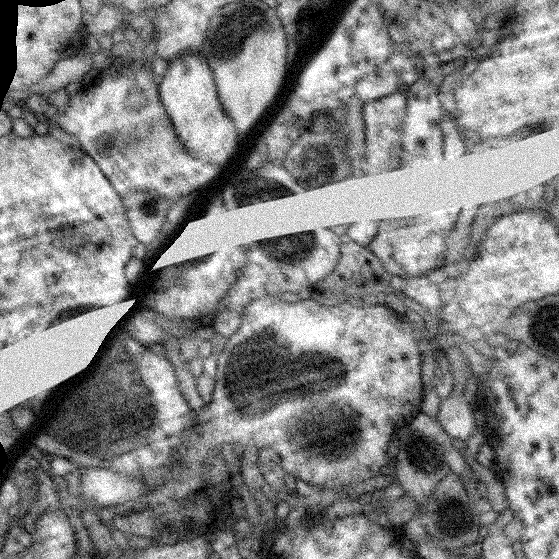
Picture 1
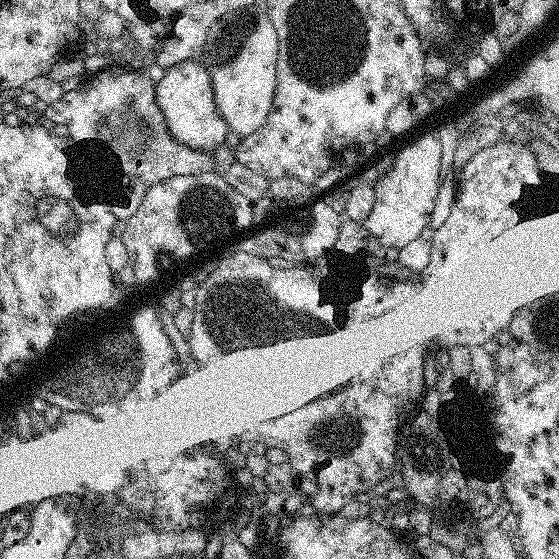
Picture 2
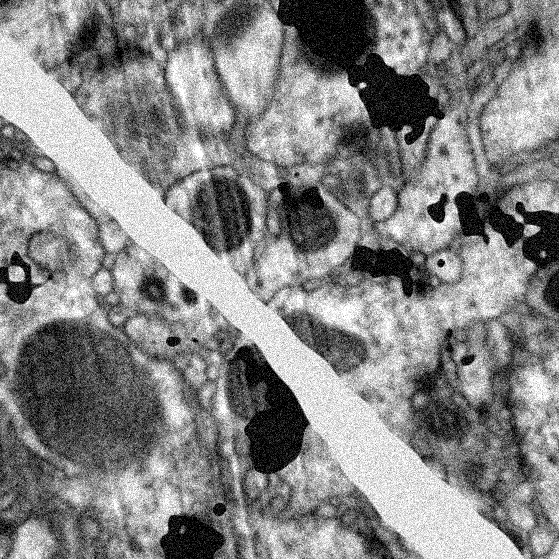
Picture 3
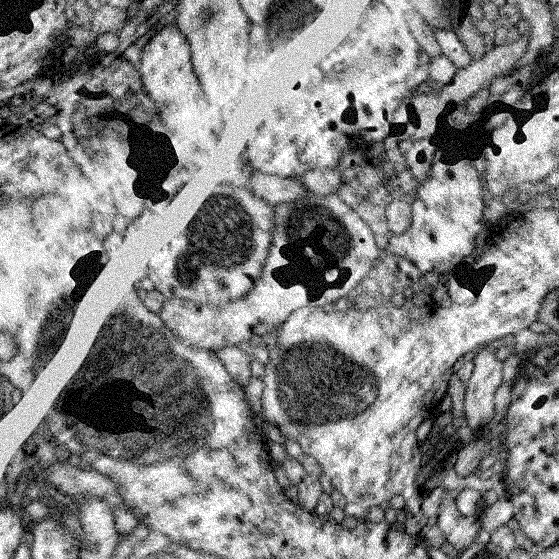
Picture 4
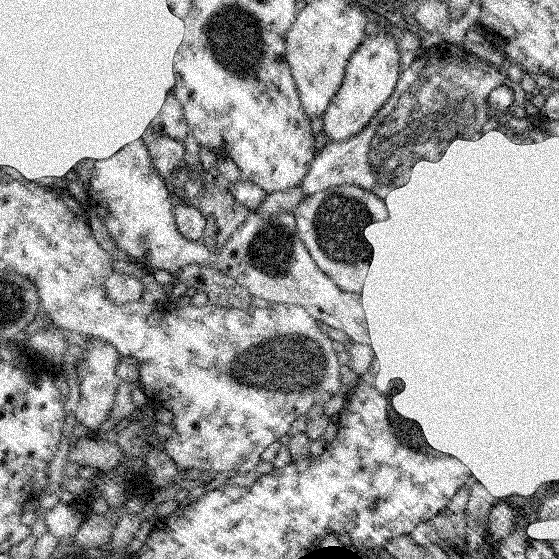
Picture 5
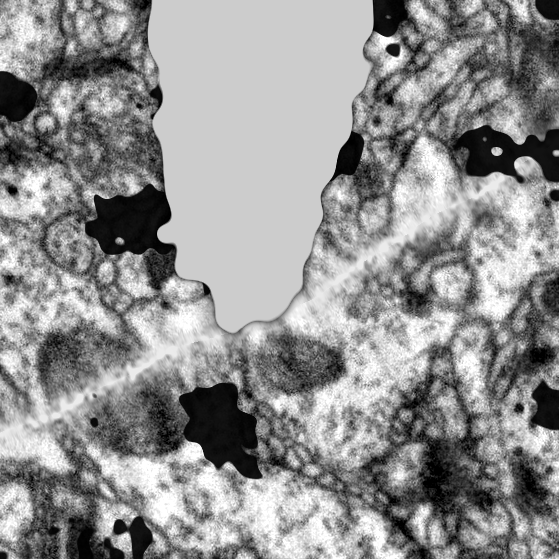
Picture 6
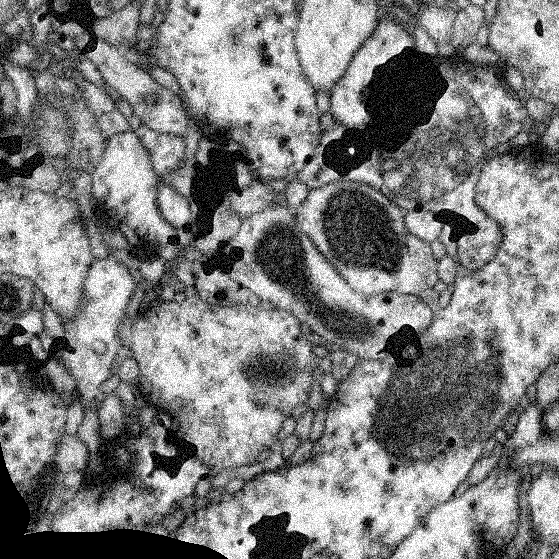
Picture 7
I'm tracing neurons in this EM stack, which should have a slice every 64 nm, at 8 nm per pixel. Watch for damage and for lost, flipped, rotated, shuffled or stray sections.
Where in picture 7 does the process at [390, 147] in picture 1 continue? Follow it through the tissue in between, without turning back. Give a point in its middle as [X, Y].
[167, 152]

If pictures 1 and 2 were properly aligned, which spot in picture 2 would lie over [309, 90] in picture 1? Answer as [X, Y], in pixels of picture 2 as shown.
[343, 123]

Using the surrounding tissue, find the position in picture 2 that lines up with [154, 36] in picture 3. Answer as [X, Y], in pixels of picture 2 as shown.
[147, 52]

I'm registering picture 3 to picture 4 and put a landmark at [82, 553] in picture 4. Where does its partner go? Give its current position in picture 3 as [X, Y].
[54, 558]

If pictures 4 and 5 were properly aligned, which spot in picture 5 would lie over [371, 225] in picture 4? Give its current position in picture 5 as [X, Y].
[222, 236]

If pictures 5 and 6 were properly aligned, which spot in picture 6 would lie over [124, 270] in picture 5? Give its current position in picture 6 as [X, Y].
[445, 262]

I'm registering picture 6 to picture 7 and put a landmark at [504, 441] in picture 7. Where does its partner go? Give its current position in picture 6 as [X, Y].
[59, 434]

